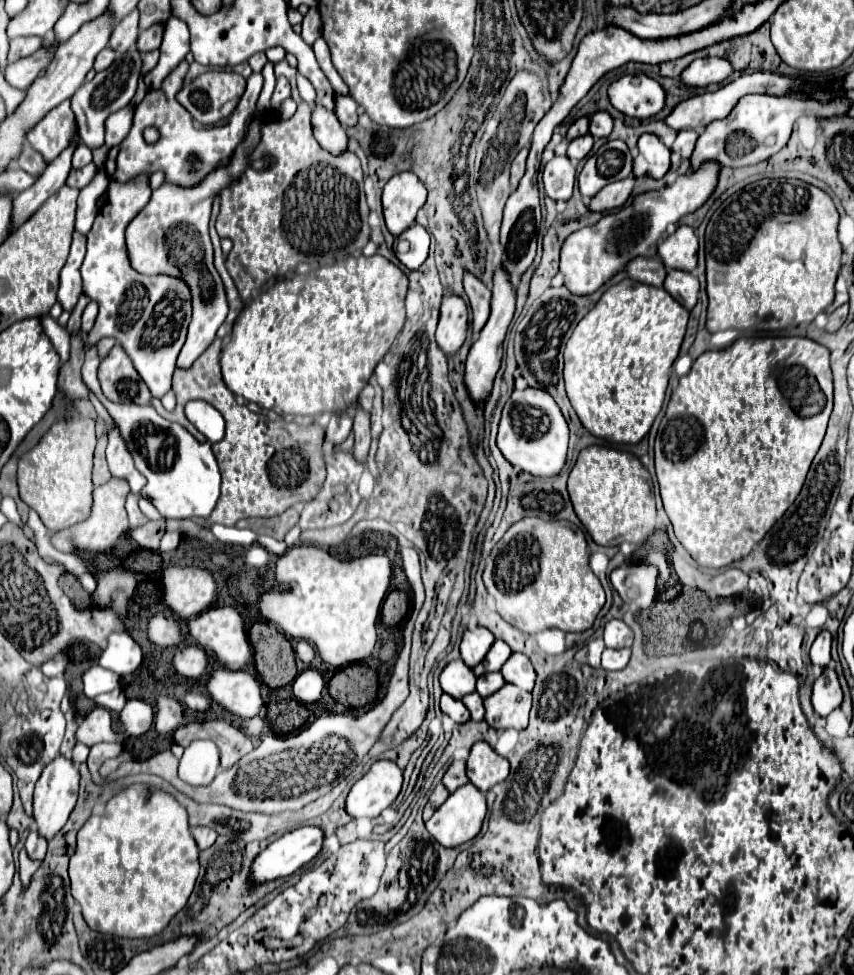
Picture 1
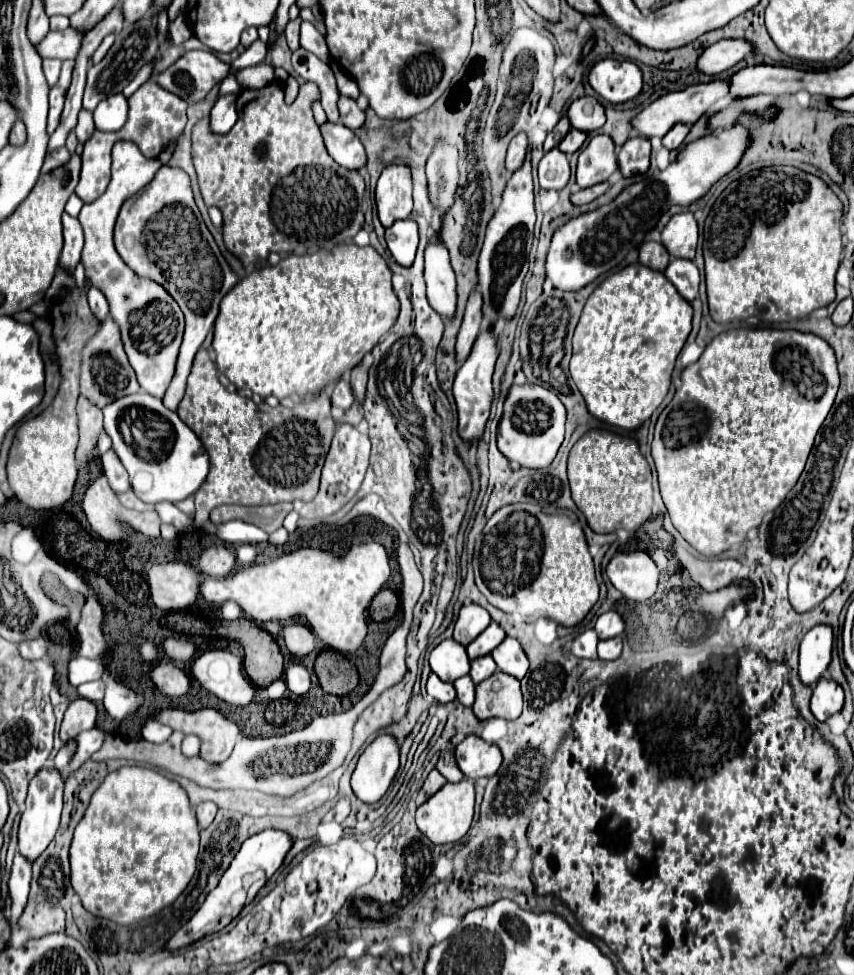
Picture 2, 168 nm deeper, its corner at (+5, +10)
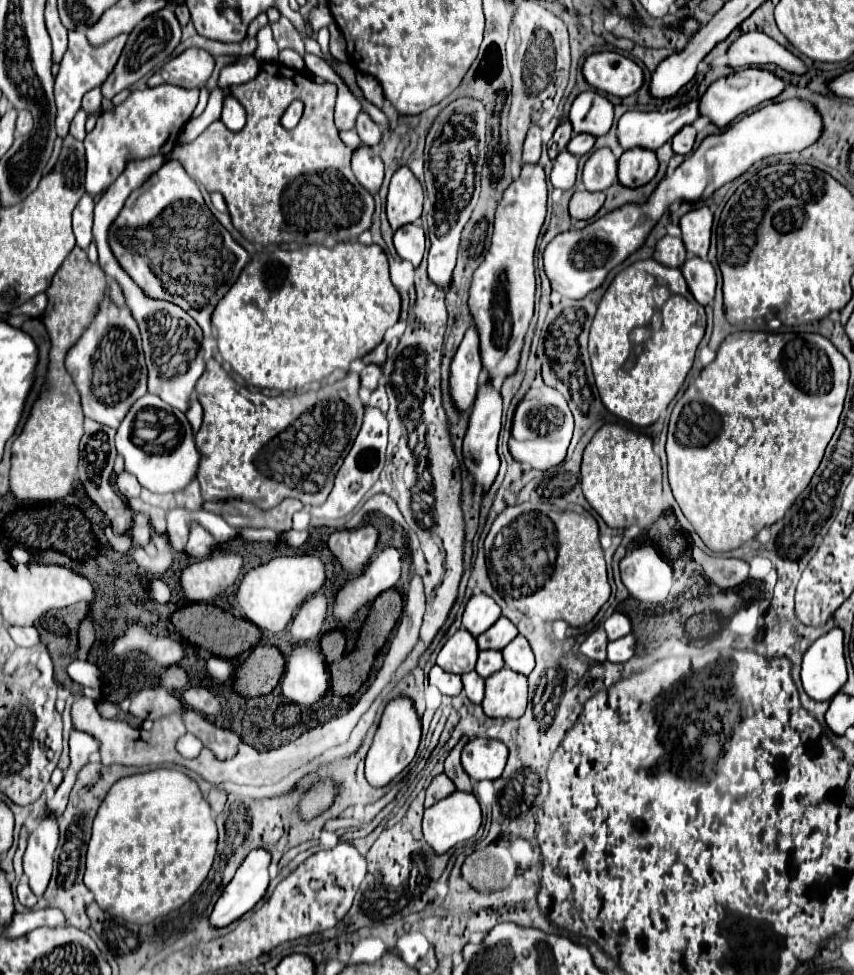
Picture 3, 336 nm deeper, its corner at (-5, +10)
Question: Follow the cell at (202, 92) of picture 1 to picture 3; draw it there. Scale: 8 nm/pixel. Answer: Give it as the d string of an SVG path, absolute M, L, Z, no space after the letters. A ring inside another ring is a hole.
M189 47L179 57L171 59L163 65L161 71L157 71L147 85L155 87L161 83L171 83L185 89L201 89L207 85L211 73L215 69L215 57L199 47Z

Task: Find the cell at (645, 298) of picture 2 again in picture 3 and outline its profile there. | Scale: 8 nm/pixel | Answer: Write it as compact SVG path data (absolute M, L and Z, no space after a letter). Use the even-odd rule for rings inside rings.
M645 259L621 271L605 291L589 333L589 357L603 405L617 417L637 425L653 425L681 389L705 333L705 309L691 297L681 269Z

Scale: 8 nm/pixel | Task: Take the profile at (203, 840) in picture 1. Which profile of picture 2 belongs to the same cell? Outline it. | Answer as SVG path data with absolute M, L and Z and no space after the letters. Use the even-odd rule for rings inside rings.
M211 801L199 803L199 805L197 805L197 821L199 821L199 829L209 827L209 823L215 819L215 813L217 813L217 805L215 805L215 803L211 803Z

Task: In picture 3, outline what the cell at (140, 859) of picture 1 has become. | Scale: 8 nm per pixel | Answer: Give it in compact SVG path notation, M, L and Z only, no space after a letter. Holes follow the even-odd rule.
M155 769L129 775L109 789L99 813L95 815L87 849L85 885L103 911L131 923L151 923L191 899L211 869L215 849L215 817L193 779L175 769Z

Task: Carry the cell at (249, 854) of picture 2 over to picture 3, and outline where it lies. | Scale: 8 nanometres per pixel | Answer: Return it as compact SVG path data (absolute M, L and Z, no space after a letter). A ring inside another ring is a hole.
M265 847L253 849L249 851L249 855L245 857L245 861L241 863L241 867L237 869L235 877L231 879L231 883L223 889L219 901L215 903L215 909L209 917L209 925L213 929L223 929L227 925L231 925L233 921L237 921L241 915L245 915L247 911L251 911L263 897L265 891L269 887L269 865L271 865L271 853Z

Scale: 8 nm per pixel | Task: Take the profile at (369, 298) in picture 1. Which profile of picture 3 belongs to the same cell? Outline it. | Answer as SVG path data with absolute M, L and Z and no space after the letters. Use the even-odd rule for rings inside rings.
M337 243L335 247L309 245L309 247L303 247L303 249L295 249L295 251L281 251L281 249L275 249L271 253L267 253L265 249L259 251L251 259L251 263L243 269L243 273L239 275L237 283L219 301L219 305L213 311L213 319L211 321L213 321L213 329L215 329L215 337L217 337L217 345L219 345L221 357L233 367L235 373L239 373L243 377L243 381L247 385L261 387L261 389L277 389L277 391L299 391L299 389L305 389L307 385L311 385L313 381L323 381L335 369L349 371L349 365L355 359L363 359L367 353L371 353L383 341L385 331L399 321L399 315L401 315L401 295L395 289L395 285L391 283L389 263L387 263L387 255L383 253L383 249L379 245Z

